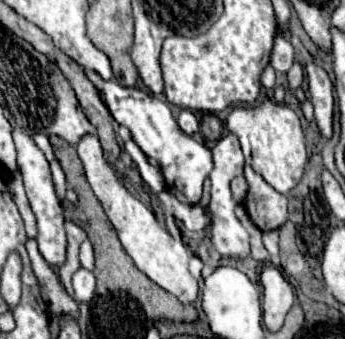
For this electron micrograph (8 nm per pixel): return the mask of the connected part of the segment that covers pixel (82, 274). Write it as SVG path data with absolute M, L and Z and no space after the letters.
M80 268L72 276L72 284L74 284L74 298L78 302L90 302L92 294L94 294L94 274L86 268Z

